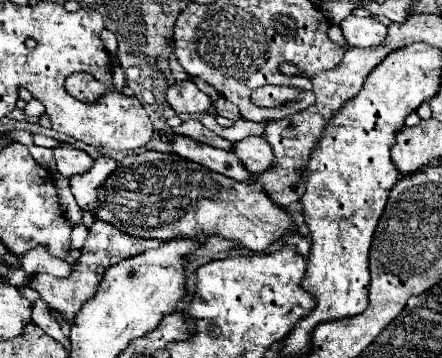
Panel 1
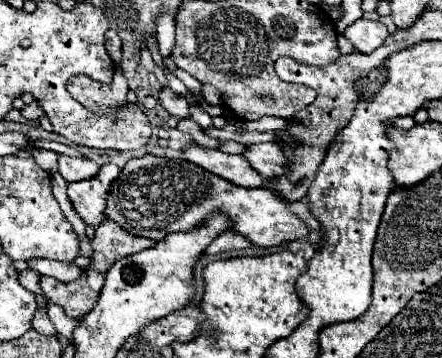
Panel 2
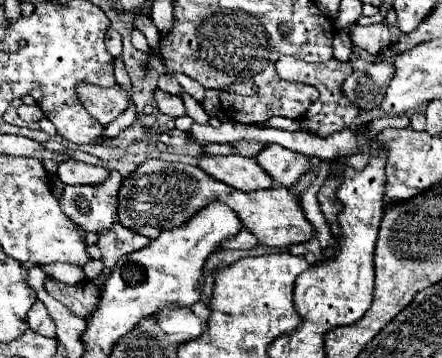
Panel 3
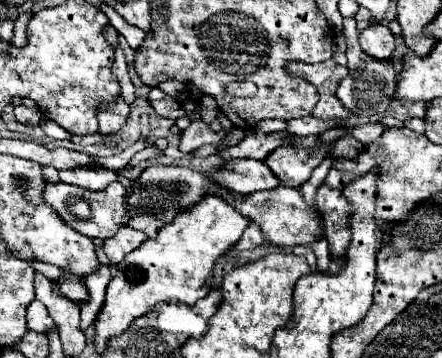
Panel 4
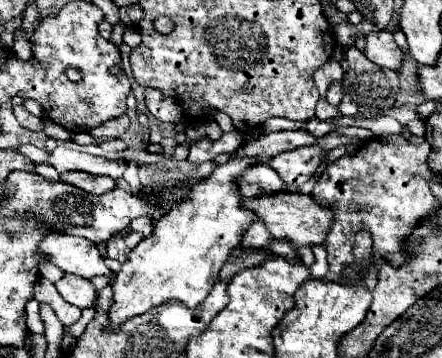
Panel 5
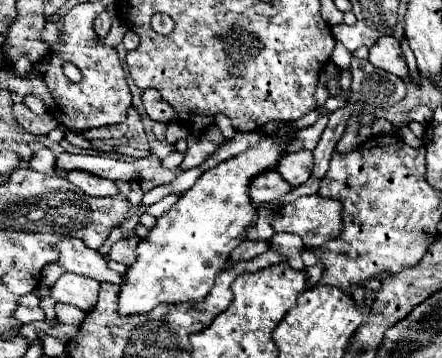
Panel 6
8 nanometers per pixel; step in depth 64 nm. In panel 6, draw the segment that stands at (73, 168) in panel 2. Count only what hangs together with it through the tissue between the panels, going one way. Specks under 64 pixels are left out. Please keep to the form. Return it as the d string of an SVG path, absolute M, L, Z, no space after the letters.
M72 170L66 174L66 180L72 182L74 186L78 186L84 194L88 196L98 196L98 198L104 198L104 196L114 196L118 194L118 188L114 181L100 178L90 174L88 172L80 172L80 170Z

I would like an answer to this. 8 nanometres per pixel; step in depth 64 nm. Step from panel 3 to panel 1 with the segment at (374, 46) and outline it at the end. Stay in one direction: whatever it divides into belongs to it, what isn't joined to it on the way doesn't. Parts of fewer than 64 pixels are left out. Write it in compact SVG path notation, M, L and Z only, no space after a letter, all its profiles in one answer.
M354 14L342 20L340 28L342 28L342 34L348 46L356 46L356 48L374 48L384 42L386 32L388 32L388 28L382 22L378 22L376 18L372 16L360 18Z

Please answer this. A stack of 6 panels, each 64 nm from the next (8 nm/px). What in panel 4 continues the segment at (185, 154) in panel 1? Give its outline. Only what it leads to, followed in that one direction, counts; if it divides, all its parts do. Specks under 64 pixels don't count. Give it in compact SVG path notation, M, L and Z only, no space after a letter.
M228 160L220 168L214 168L210 178L242 196L280 186L280 180L274 176L274 172L258 160Z

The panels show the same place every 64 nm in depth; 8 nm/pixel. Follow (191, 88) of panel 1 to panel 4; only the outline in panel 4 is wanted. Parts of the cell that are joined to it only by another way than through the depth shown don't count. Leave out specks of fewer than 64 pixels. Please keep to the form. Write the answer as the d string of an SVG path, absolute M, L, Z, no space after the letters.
M152 88L152 90L148 92L148 102L150 102L150 106L154 108L154 112L156 112L158 116L162 116L162 118L178 120L178 118L186 116L184 106L182 106L176 98L164 94L160 88Z

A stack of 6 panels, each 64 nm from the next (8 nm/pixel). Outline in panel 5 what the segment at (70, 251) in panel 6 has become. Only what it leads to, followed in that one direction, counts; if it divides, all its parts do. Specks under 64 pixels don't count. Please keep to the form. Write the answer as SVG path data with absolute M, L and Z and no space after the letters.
M48 230L48 236L40 242L40 252L48 254L50 262L62 268L64 272L82 278L94 278L94 276L114 278L114 272L108 270L98 248L86 238Z

